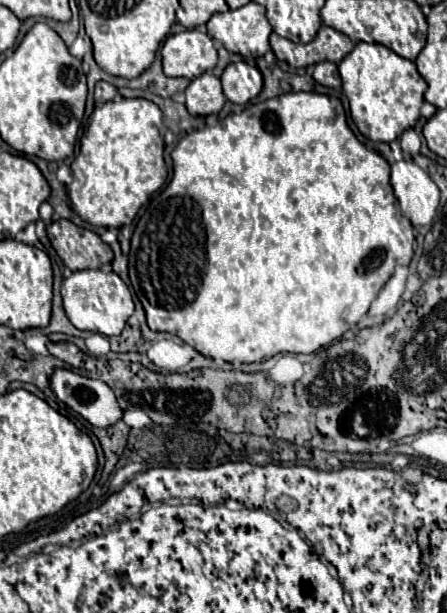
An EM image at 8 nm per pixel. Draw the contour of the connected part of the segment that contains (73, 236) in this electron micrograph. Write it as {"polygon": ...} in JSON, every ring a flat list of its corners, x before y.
{"polygon":[[67,219,49,223,47,237,71,271,99,269,113,259,111,247,105,245,97,233,77,227]]}

